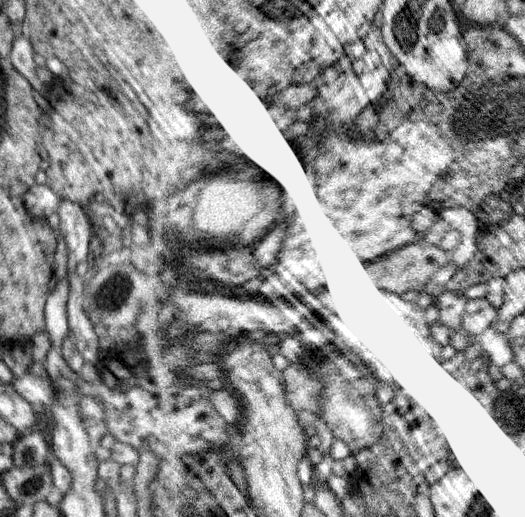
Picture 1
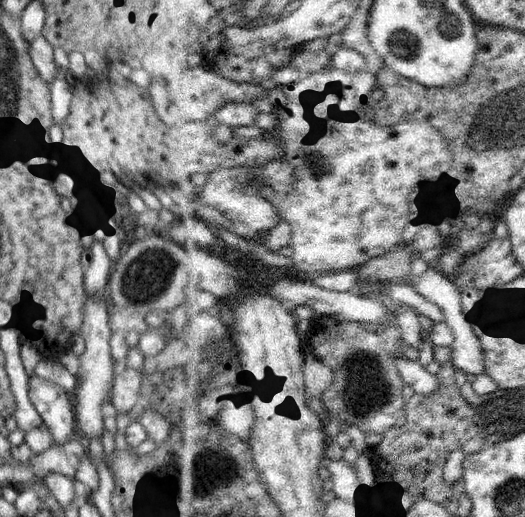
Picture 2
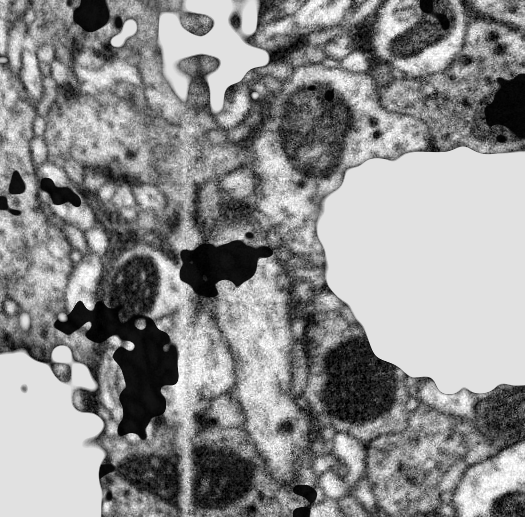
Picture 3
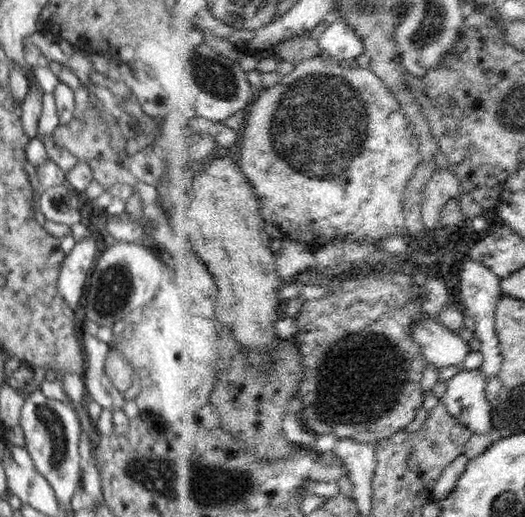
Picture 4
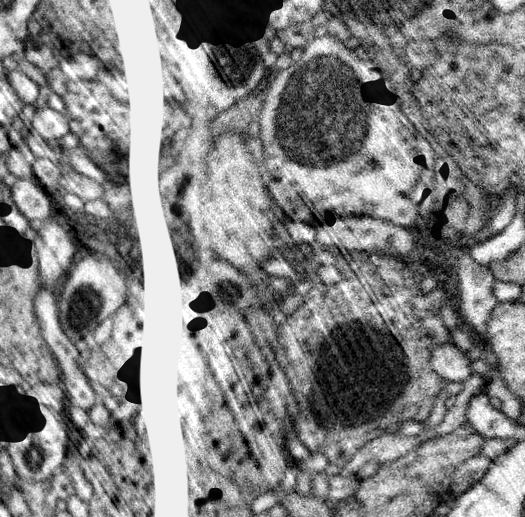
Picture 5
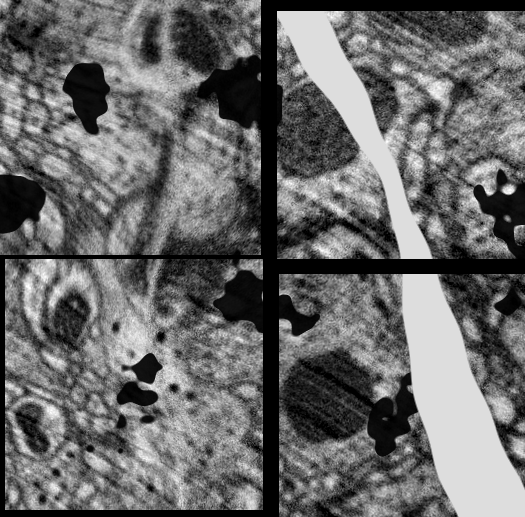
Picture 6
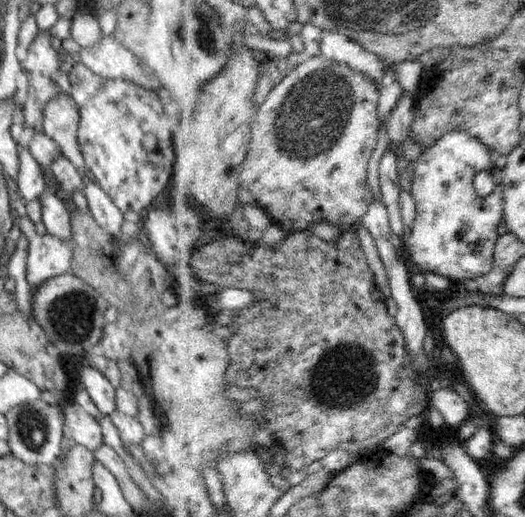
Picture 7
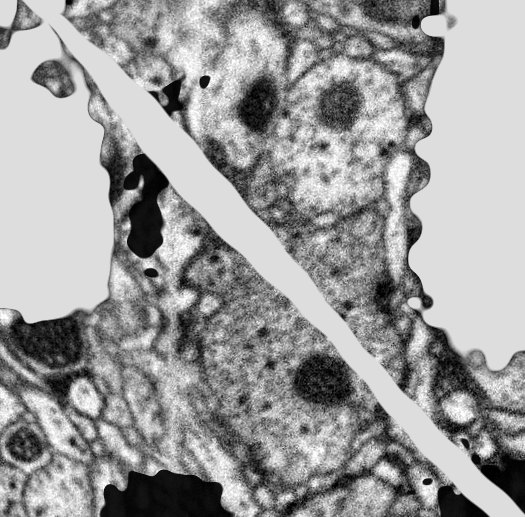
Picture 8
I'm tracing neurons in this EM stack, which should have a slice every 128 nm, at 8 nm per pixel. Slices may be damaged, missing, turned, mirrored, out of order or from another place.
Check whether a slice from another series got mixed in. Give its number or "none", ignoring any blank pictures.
none

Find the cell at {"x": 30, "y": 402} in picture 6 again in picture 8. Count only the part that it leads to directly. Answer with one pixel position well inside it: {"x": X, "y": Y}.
{"x": 23, "y": 447}

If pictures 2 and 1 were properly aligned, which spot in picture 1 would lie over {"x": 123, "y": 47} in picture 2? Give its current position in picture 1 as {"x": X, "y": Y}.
{"x": 108, "y": 64}

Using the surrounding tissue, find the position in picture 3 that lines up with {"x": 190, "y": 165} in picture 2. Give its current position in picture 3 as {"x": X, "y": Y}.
{"x": 194, "y": 168}

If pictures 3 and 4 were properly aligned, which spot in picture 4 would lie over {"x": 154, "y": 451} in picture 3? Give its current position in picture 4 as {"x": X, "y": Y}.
{"x": 152, "y": 451}

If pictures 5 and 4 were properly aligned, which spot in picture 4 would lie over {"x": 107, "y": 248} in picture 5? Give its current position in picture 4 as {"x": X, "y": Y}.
{"x": 120, "y": 243}

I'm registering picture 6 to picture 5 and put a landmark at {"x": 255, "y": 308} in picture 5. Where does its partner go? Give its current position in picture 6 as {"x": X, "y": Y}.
{"x": 194, "y": 325}

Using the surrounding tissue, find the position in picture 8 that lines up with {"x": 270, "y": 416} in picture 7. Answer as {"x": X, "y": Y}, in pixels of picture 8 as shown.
{"x": 257, "y": 424}

